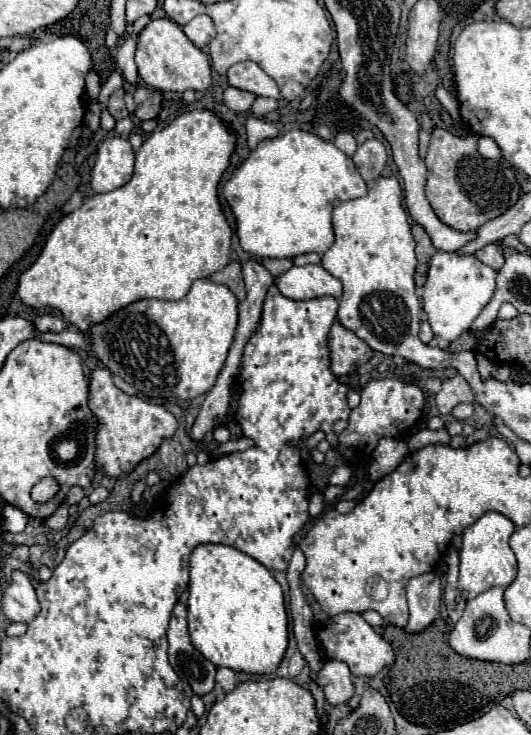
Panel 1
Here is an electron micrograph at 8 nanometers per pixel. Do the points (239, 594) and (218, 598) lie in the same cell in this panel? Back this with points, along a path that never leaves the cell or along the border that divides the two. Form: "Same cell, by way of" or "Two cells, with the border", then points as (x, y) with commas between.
Same cell, by way of (228, 598)

